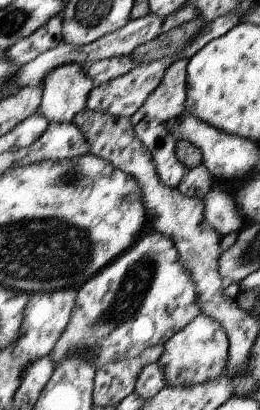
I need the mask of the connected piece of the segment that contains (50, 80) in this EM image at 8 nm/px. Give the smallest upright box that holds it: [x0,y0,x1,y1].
[38,62,95,123]

